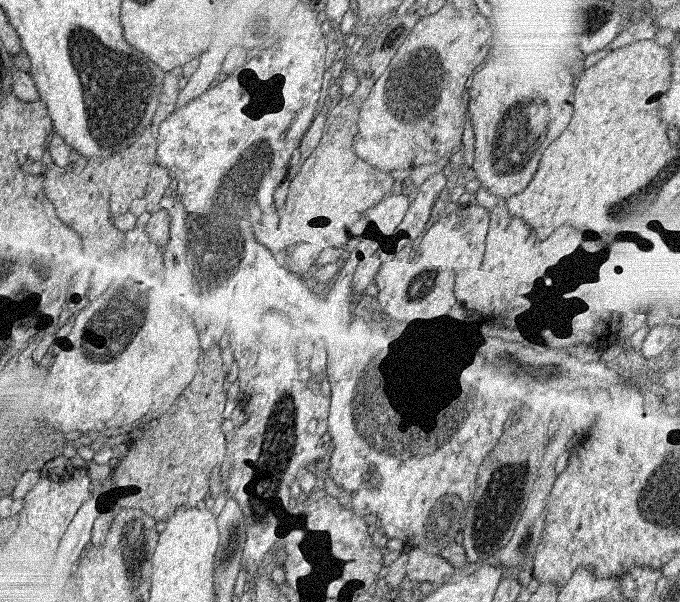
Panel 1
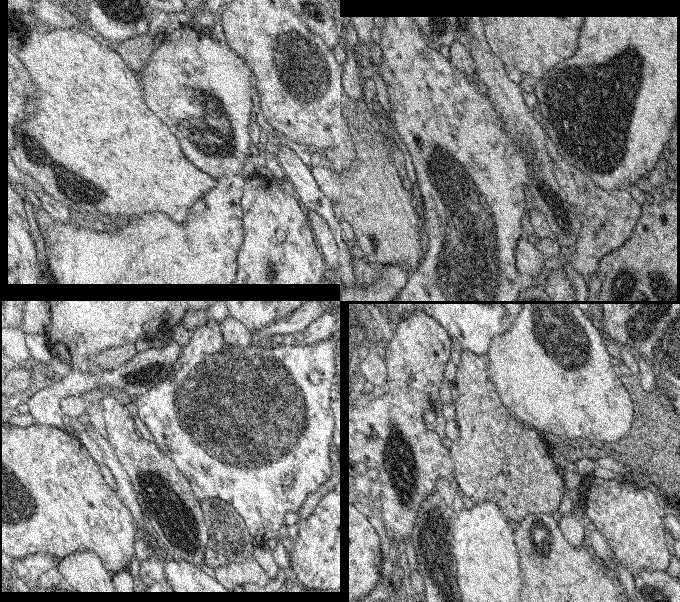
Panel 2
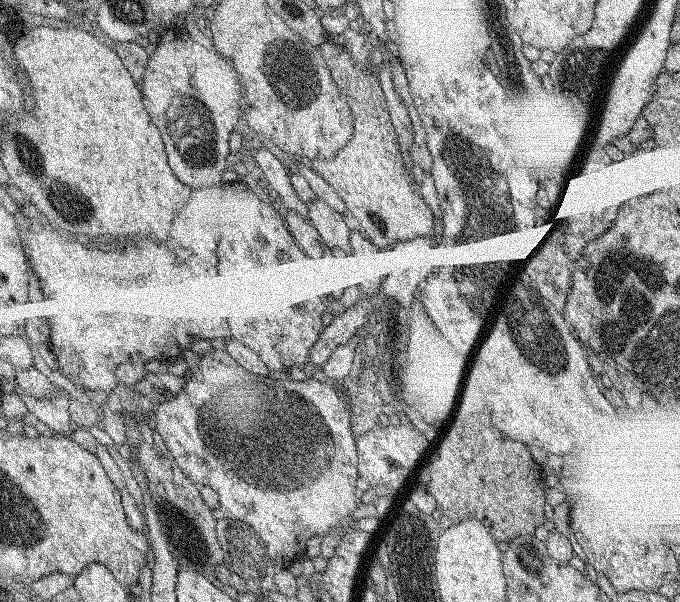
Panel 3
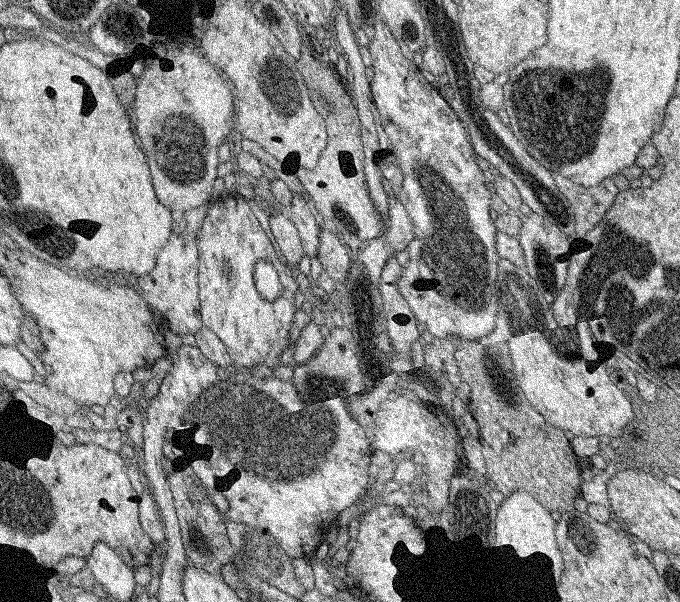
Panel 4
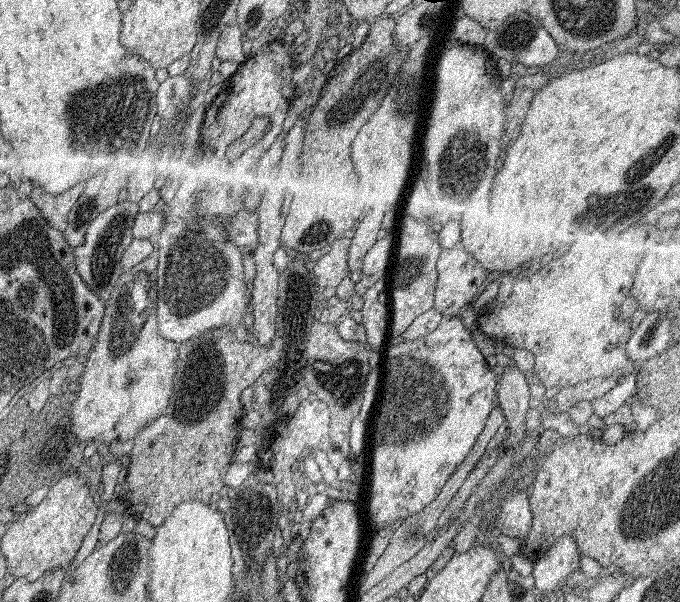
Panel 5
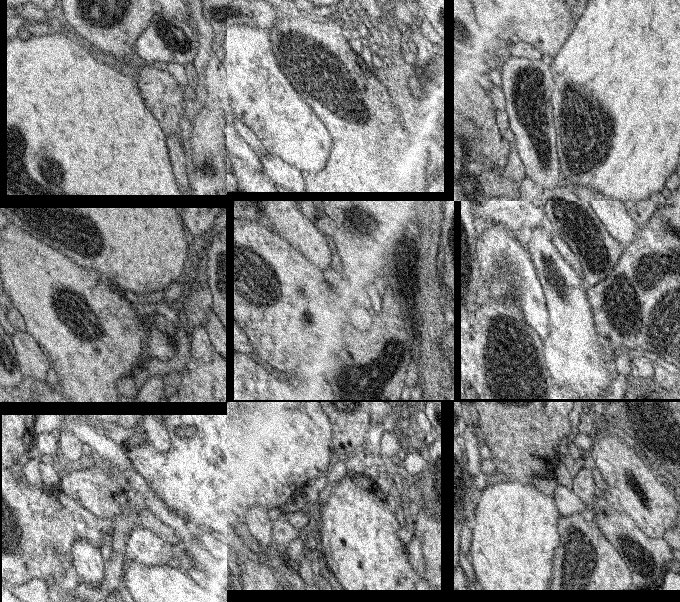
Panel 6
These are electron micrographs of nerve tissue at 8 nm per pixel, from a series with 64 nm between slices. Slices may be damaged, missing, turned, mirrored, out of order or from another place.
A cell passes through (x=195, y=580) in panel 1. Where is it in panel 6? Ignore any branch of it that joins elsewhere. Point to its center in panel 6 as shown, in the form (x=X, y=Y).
(x=516, y=533)

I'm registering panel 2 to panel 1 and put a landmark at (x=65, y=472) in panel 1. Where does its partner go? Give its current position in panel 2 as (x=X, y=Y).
(x=605, y=479)

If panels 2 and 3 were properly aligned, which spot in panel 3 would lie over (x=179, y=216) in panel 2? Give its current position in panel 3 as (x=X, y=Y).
(x=159, y=227)

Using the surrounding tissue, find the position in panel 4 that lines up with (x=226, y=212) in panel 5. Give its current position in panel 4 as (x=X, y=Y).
(x=425, y=212)

